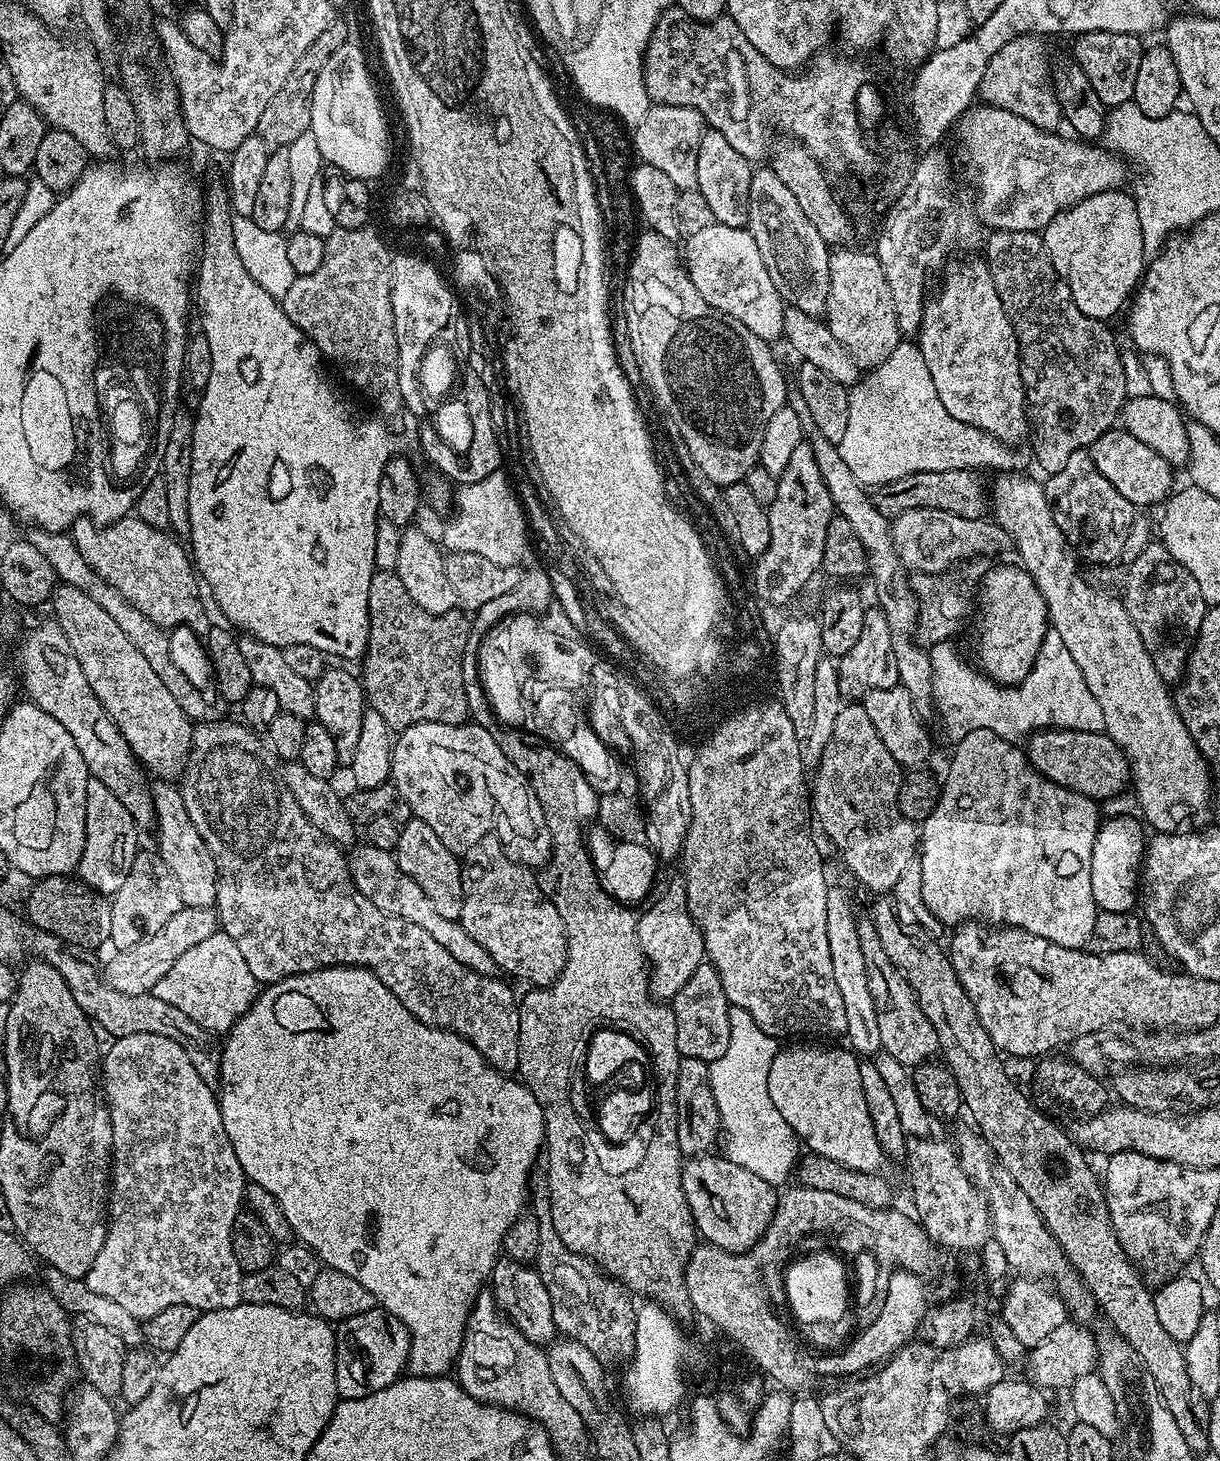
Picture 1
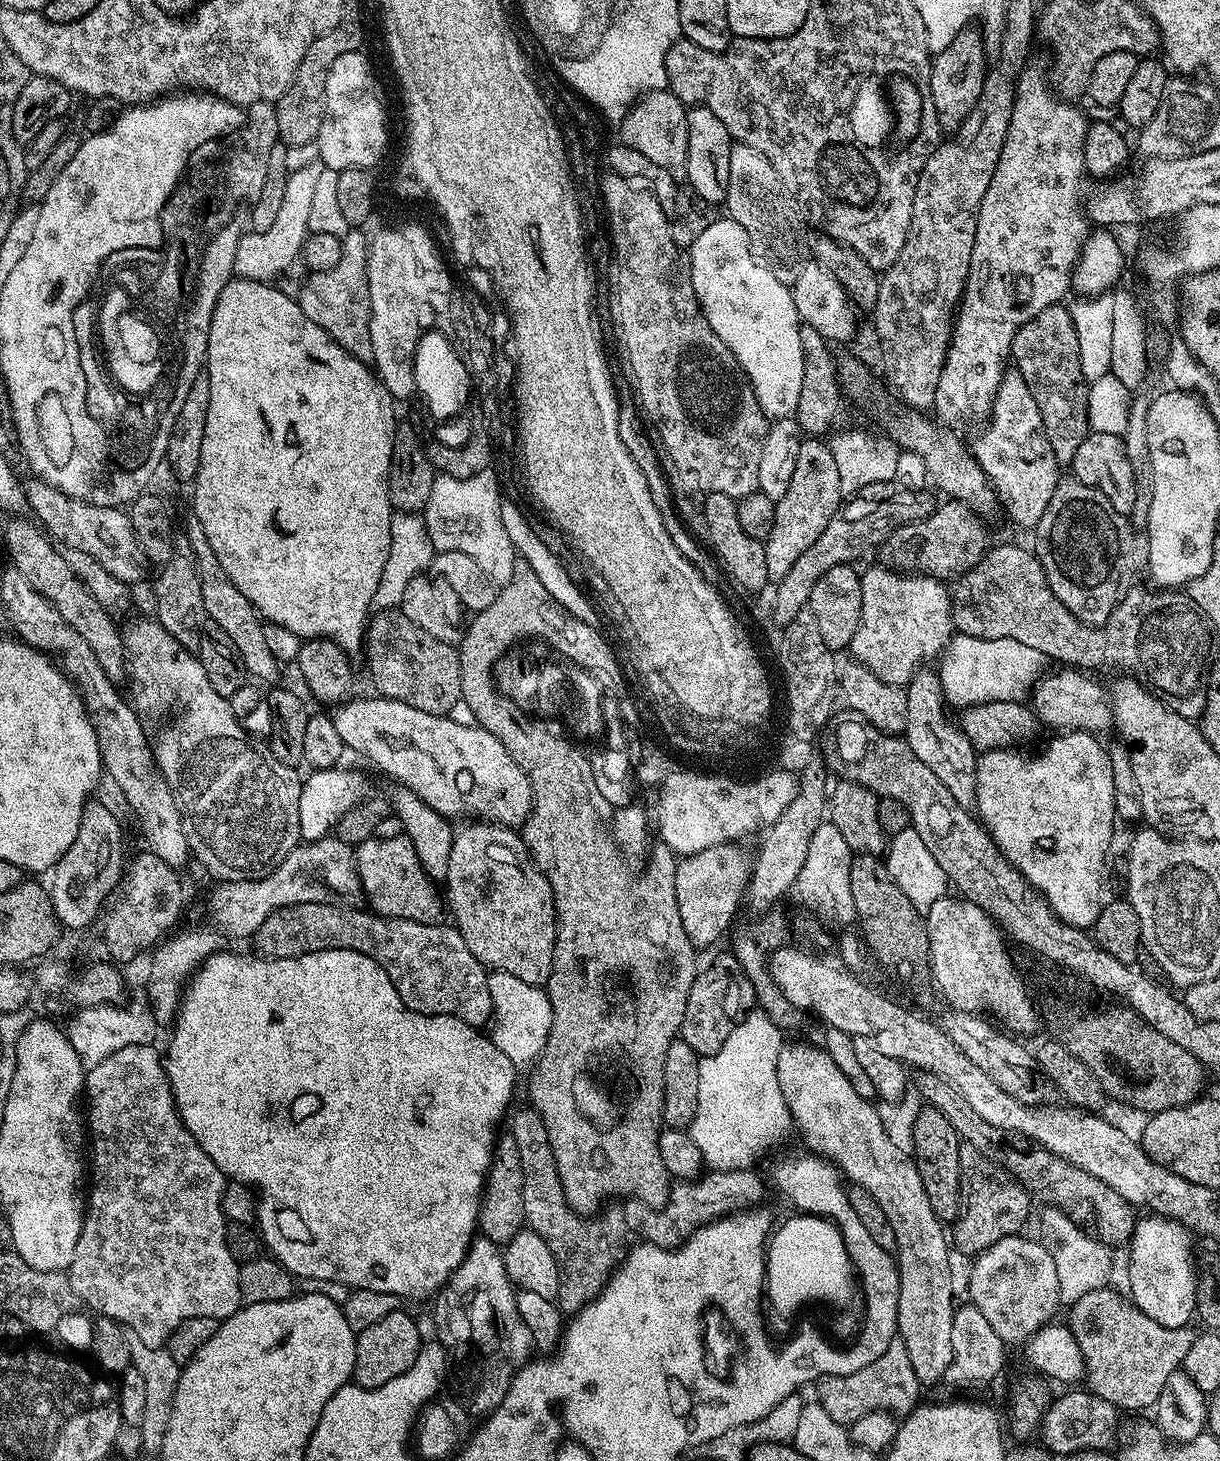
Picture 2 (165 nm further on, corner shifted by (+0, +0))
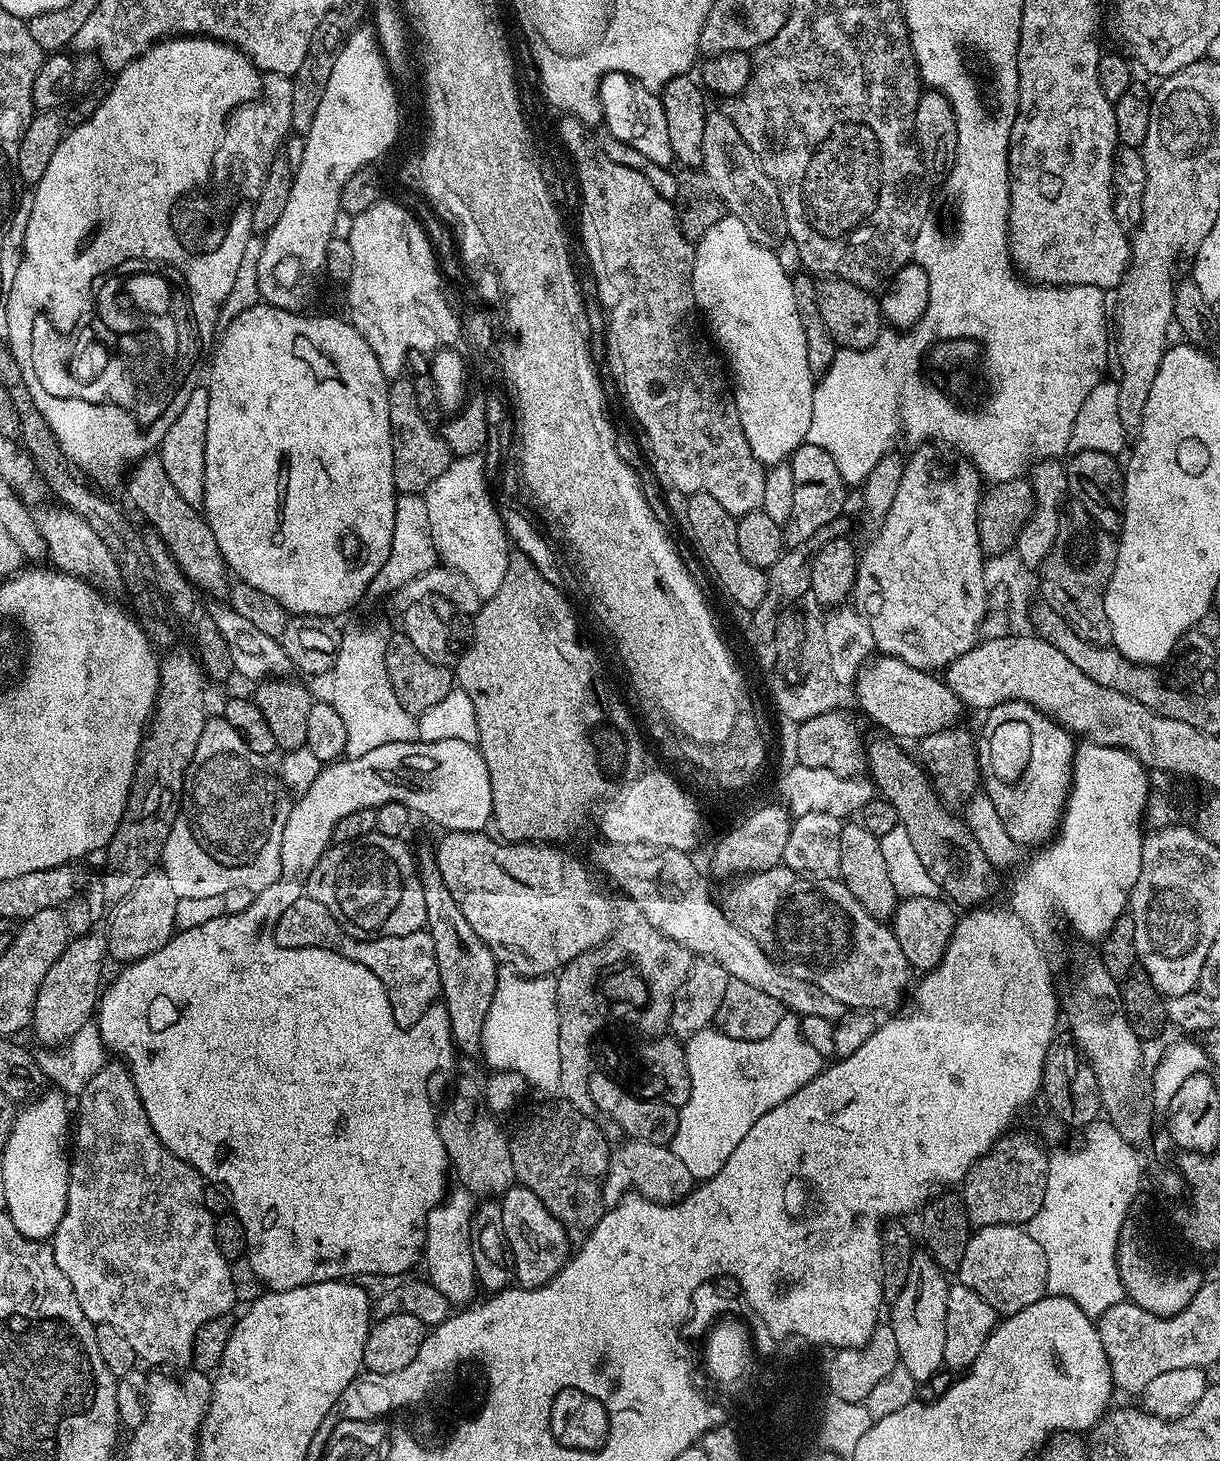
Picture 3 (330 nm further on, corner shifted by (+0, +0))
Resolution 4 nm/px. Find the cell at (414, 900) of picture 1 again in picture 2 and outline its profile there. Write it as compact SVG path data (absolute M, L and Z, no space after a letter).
M334 834L323 836L320 840L301 843L293 848L281 864L276 865L266 876L258 880L226 880L215 885L217 888L208 896L208 916L220 932L233 936L236 940L255 937L256 932L274 914L283 908L299 904L335 904L343 901L343 896L361 895L360 880L356 876L356 857L353 845L342 842Z

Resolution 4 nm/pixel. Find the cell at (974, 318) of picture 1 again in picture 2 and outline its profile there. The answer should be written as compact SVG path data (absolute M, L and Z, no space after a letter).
M1005 371L1000 389L992 399L992 411L987 424L988 429L976 440L976 448L974 447L976 461L980 463L982 470L988 475L988 481L995 488L1002 512L1004 508L1005 514L1018 527L1035 529L1042 514L1046 514L1046 506L1050 506L1050 498L1054 498L1054 490L1060 485L1062 466L1056 460L1054 450L1050 450L1050 438L1046 438L1046 430L1042 426L1042 414L1038 414L1038 402L1034 402L1034 394L1030 394L1030 386L1026 386L1020 372Z

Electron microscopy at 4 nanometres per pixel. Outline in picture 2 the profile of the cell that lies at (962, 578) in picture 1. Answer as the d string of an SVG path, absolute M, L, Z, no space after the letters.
M1000 544L993 545L978 565L957 577L949 592L953 627L961 635L991 640L1013 638L1067 667L1086 672L1122 668L1121 671L1134 673L1142 684L1148 680L1148 672L1140 668L1140 664L1144 664L1140 652L1144 652L1144 632L1148 632L1148 628L1144 628L1144 624L1148 624L1148 604L1144 604L1144 600L1151 598L1151 591L1136 590L1140 604L1127 604L1122 600L1101 626L1084 624L1054 595L1045 568L1031 549Z

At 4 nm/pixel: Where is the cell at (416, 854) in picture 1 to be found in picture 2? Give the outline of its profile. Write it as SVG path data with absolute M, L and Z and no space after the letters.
M405 835L398 838L375 838L355 845L356 876L360 880L363 899L368 899L367 907L377 916L422 922L423 924L441 923L446 912L446 904L436 893L437 885L427 876L415 853L414 846Z

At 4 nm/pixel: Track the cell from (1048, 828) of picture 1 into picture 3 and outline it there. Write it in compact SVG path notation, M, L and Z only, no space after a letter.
M1011 700L987 709L984 729L978 732L978 759L983 791L994 802L1006 834L1021 846L1043 846L1055 837L1064 805L1068 802L1068 791L1072 788L1072 757L1074 755L1073 733L1060 727L1051 716L1021 700Z

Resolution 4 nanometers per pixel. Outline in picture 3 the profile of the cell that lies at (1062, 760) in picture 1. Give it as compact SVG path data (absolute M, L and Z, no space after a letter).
M883 654L869 660L861 668L856 676L854 691L861 710L880 727L877 729L885 730L887 735L901 741L919 742L935 732L955 728L961 723L960 715L966 712L966 705L939 675L906 666L906 662Z

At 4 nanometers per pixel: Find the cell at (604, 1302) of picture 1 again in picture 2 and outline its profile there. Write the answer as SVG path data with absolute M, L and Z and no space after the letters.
M537 1109L518 1111L512 1118L509 1131L515 1138L518 1158L522 1161L524 1219L527 1227L537 1232L546 1246L550 1246L550 1254L554 1254L556 1265L560 1267L560 1311L575 1314L608 1287L613 1272L630 1251L630 1233L624 1221L623 1207L605 1207L591 1218L572 1209L570 1202L566 1202L549 1135Z

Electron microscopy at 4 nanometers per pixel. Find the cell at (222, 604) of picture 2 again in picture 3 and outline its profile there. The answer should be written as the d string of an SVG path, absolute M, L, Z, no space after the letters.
M149 454L136 461L134 467L127 473L128 500L148 519L147 527L157 532L166 542L174 562L186 574L188 581L208 598L227 597L230 587L230 573L222 558L222 550L218 550L218 542L214 542L214 530L210 530L200 508L190 506L174 490L166 470L162 470L159 455Z

